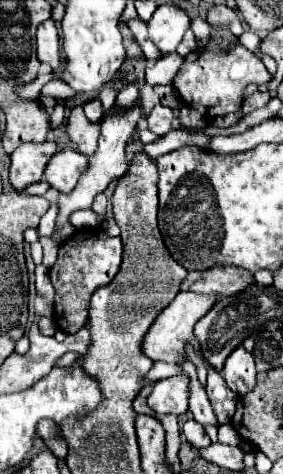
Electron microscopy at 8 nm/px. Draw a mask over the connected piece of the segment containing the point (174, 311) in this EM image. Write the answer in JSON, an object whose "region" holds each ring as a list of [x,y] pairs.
{"region":[[[180,292],[174,302],[170,302],[166,306],[166,310],[162,310],[158,314],[158,318],[154,320],[154,326],[150,326],[150,330],[146,332],[146,338],[142,340],[142,350],[150,360],[162,360],[162,362],[180,362],[184,358],[184,344],[190,340],[194,344],[194,348],[198,350],[198,342],[194,338],[194,324],[214,306],[214,298],[206,296],[206,294],[192,294],[188,292]]]}

